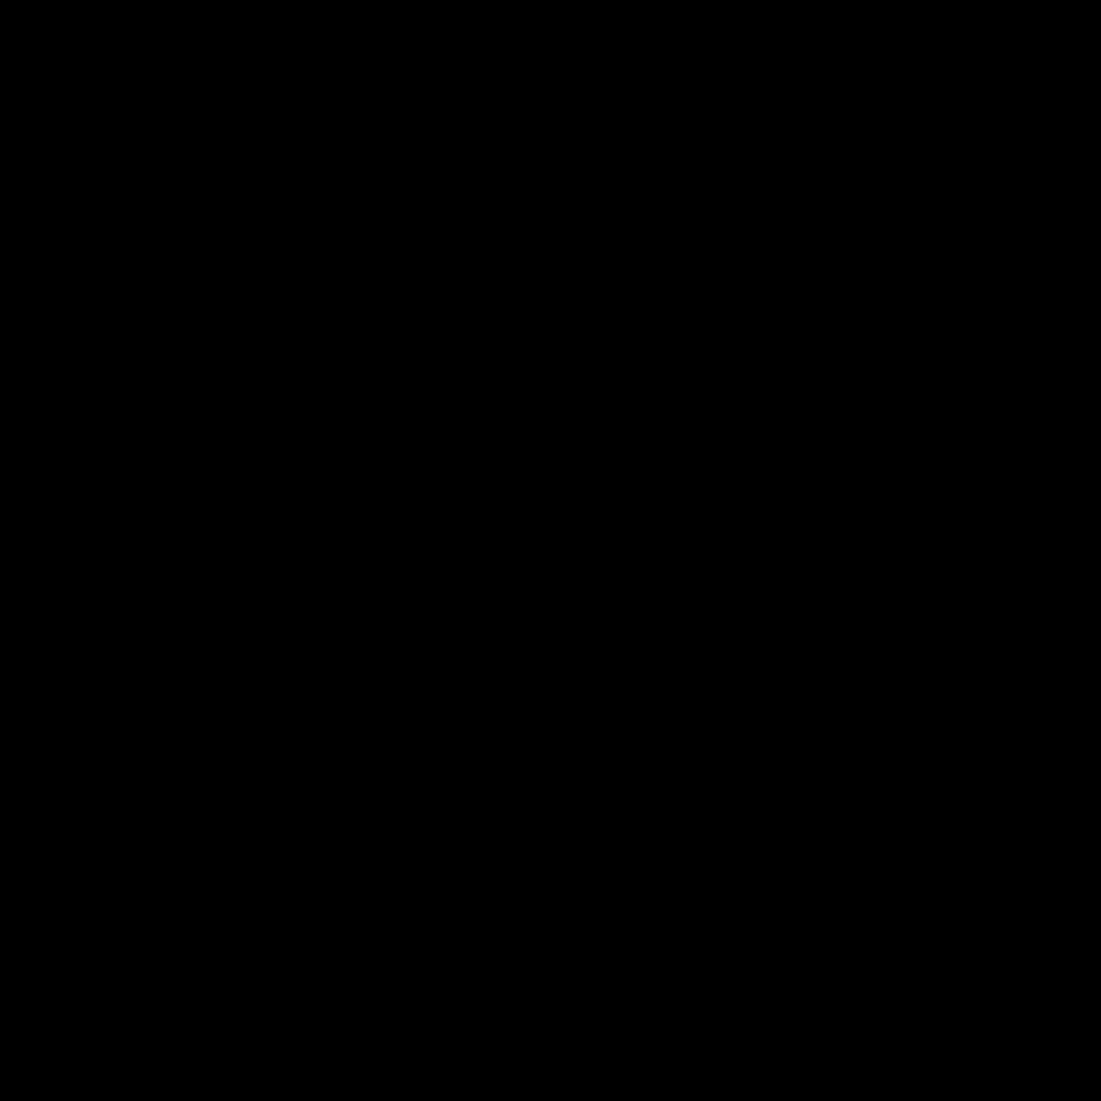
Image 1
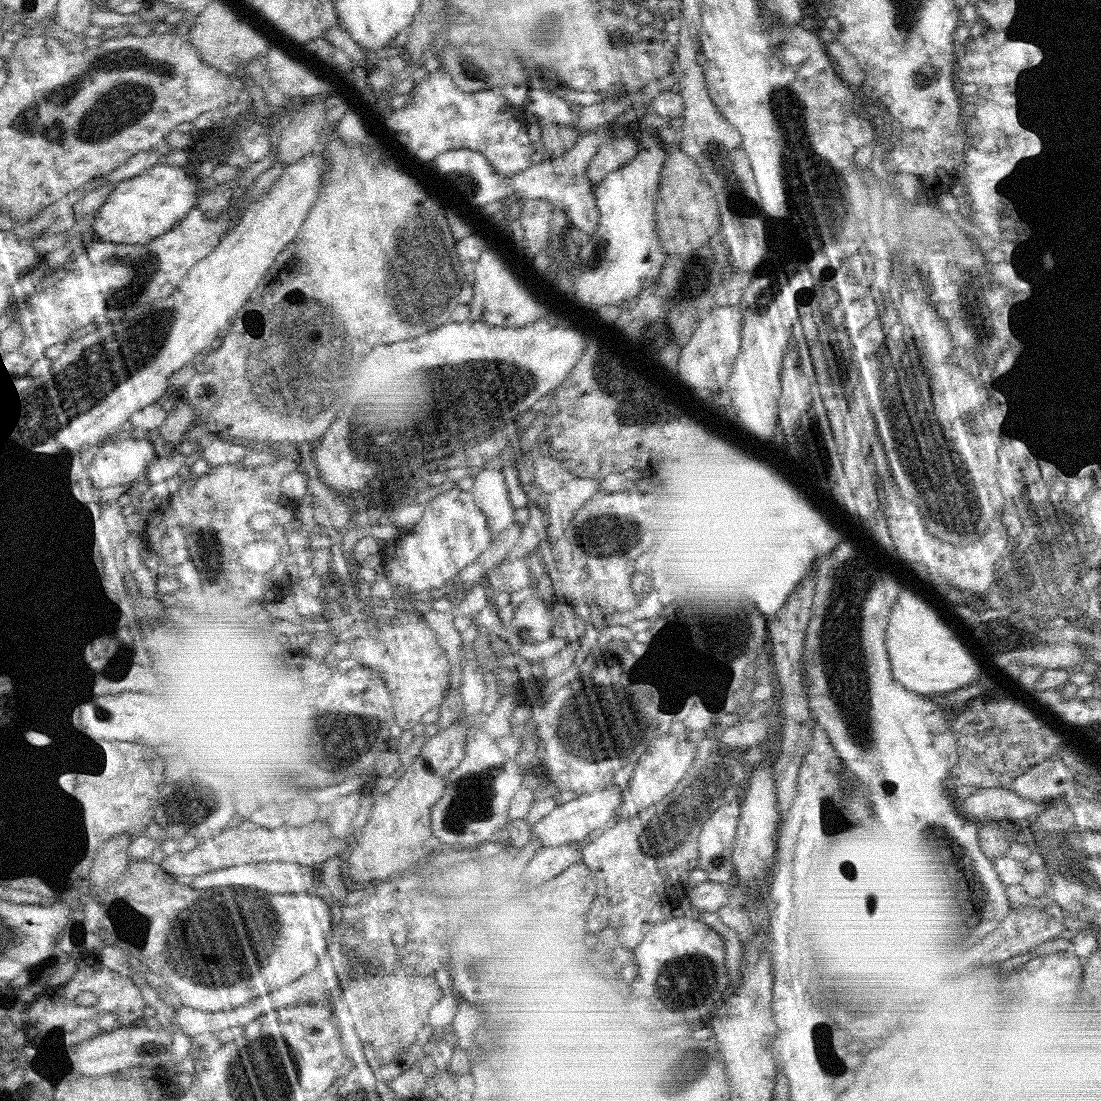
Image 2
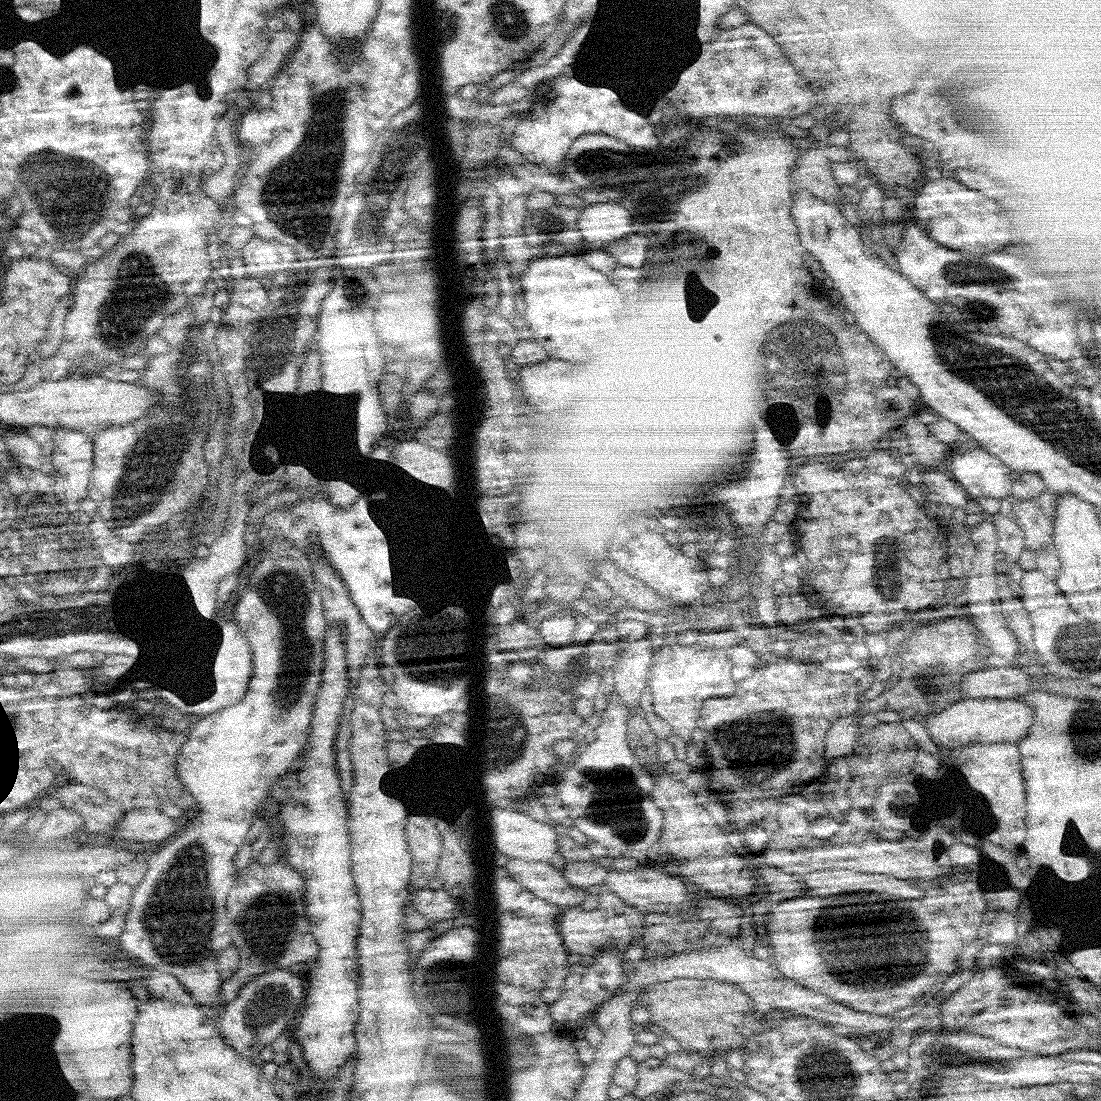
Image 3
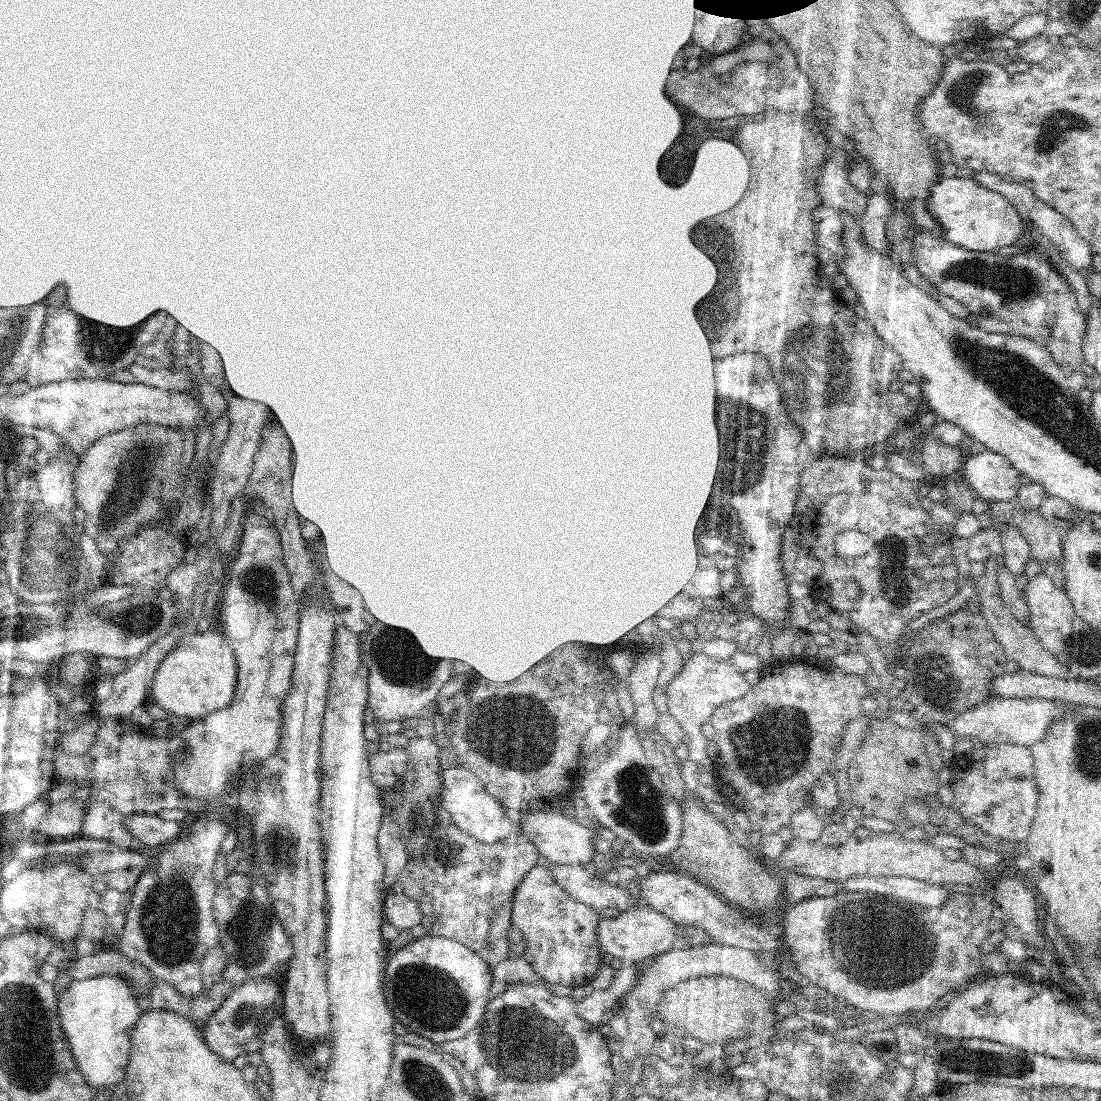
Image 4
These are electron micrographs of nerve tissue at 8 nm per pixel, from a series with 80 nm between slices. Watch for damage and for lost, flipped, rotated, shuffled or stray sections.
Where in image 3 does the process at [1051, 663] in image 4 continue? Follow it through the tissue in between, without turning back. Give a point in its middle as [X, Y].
[984, 604]

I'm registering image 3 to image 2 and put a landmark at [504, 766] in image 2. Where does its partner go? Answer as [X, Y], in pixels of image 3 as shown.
[580, 771]

